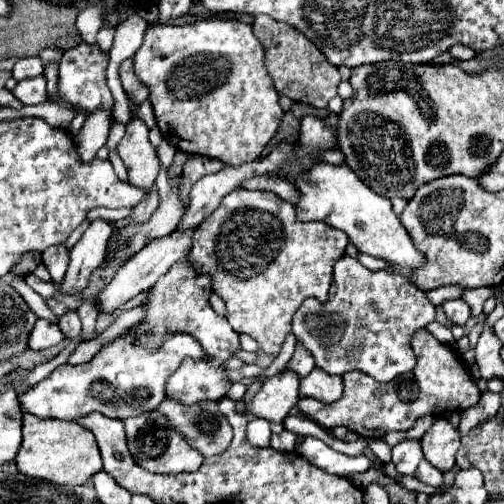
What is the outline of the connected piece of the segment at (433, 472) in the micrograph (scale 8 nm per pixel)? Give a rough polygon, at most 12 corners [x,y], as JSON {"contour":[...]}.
{"contour":[[427,459],[415,471],[415,477],[441,485],[443,473],[437,471]]}

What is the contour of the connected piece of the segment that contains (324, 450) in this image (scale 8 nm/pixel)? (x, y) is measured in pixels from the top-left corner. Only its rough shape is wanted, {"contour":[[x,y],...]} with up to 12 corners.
{"contour":[[303,437],[297,453],[333,475],[365,473],[365,455],[349,457],[321,439]]}

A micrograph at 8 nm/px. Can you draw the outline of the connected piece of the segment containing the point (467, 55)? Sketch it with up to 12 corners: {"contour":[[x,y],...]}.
{"contour":[[453,45],[447,51],[455,61],[467,61],[477,55],[471,47]]}

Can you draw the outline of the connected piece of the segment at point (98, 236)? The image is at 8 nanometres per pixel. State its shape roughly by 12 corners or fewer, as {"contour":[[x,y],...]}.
{"contour":[[93,221],[69,251],[63,293],[87,287],[105,257],[113,227]]}

